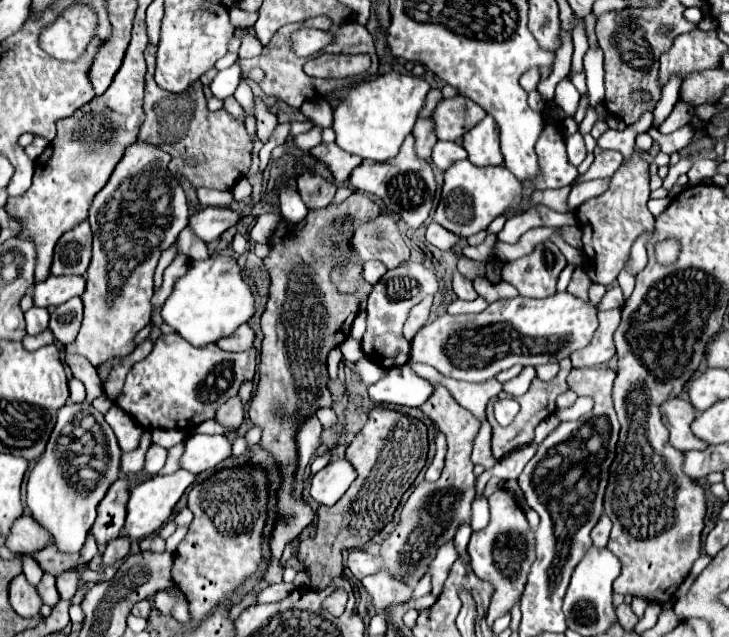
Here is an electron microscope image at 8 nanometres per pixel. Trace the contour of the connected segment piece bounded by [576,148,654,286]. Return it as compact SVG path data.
M634 148L630 162L622 164L610 182L610 188L606 194L598 198L586 200L578 212L578 226L582 234L590 236L590 246L594 250L594 282L610 286L618 272L622 270L630 246L646 230L654 228L654 216L648 210L648 196L650 196L650 174L648 174L648 162L640 156L642 150Z

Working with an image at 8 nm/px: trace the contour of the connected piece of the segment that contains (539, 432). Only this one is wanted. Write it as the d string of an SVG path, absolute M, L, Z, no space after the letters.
M554 414L548 420L542 420L534 430L534 442L540 444L548 436L548 432L552 432L552 428L556 428L556 424L560 424L560 420Z

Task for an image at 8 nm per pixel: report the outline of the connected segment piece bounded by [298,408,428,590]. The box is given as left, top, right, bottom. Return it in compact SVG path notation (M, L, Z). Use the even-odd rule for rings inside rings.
M374 408L370 412L368 422L346 448L346 458L356 468L358 478L334 506L318 506L316 536L298 544L298 560L310 570L312 588L328 588L334 578L342 576L342 550L364 546L392 520L402 494L424 468L426 454L426 426L420 420L388 408Z

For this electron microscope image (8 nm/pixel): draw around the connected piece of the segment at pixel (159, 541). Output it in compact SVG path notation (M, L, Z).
M152 534L152 536L148 536L148 538L144 538L144 540L140 542L140 548L142 548L142 550L154 550L154 552L162 552L162 550L164 550L164 544L166 544L166 540L164 540L162 536Z

